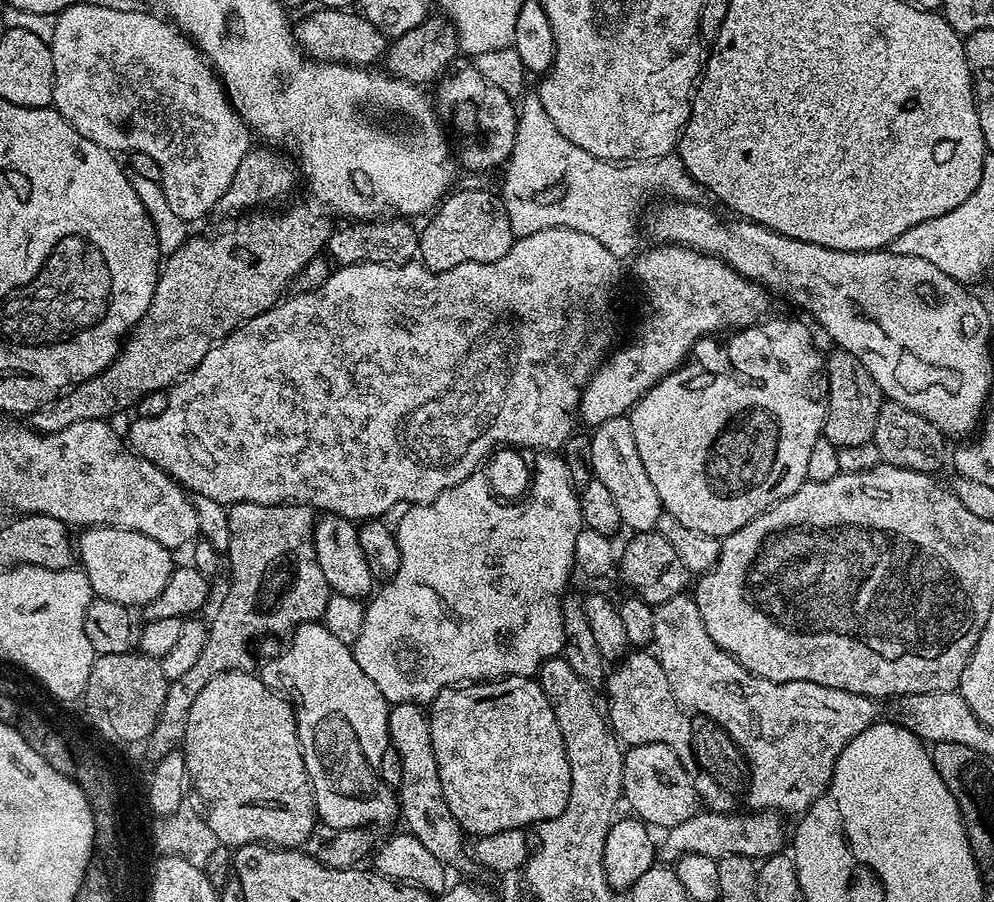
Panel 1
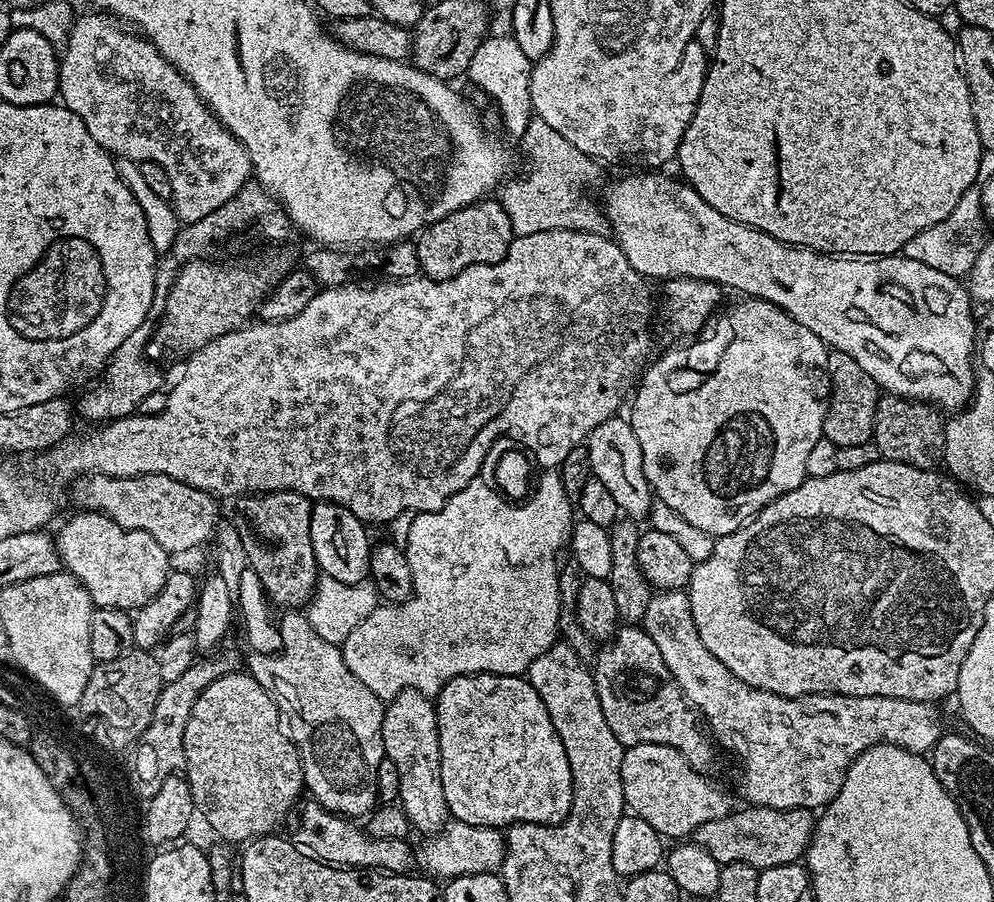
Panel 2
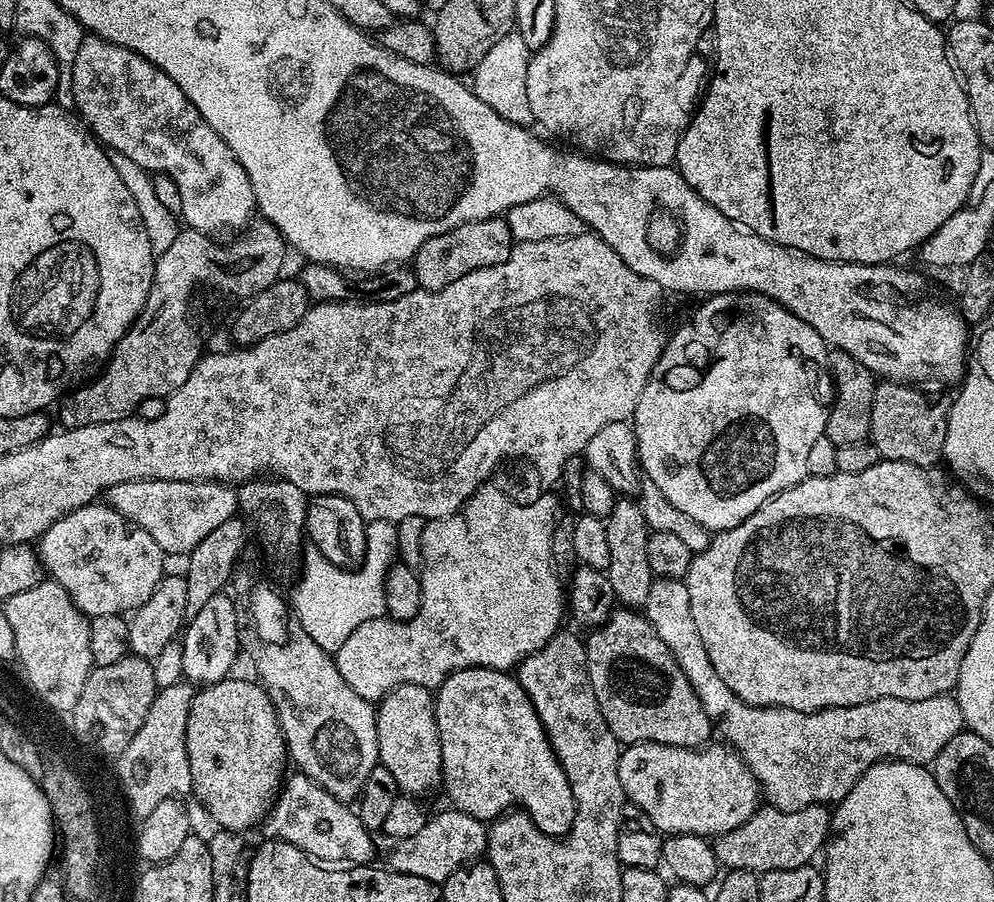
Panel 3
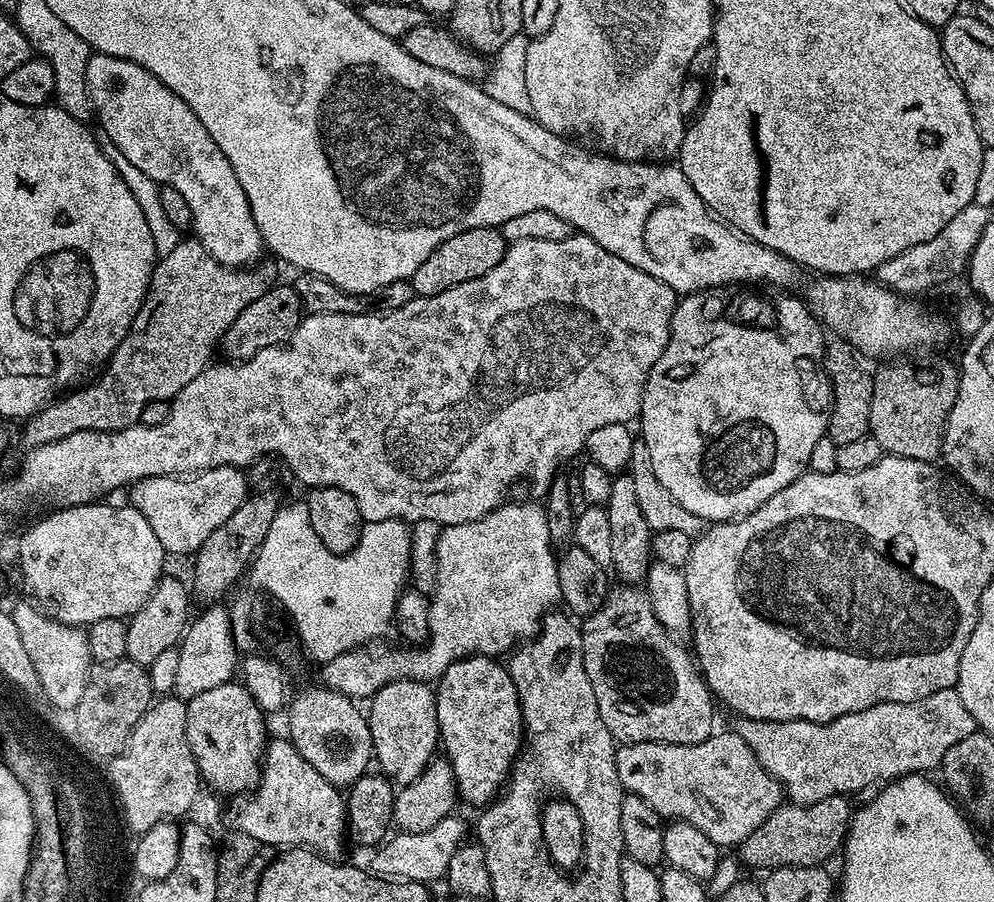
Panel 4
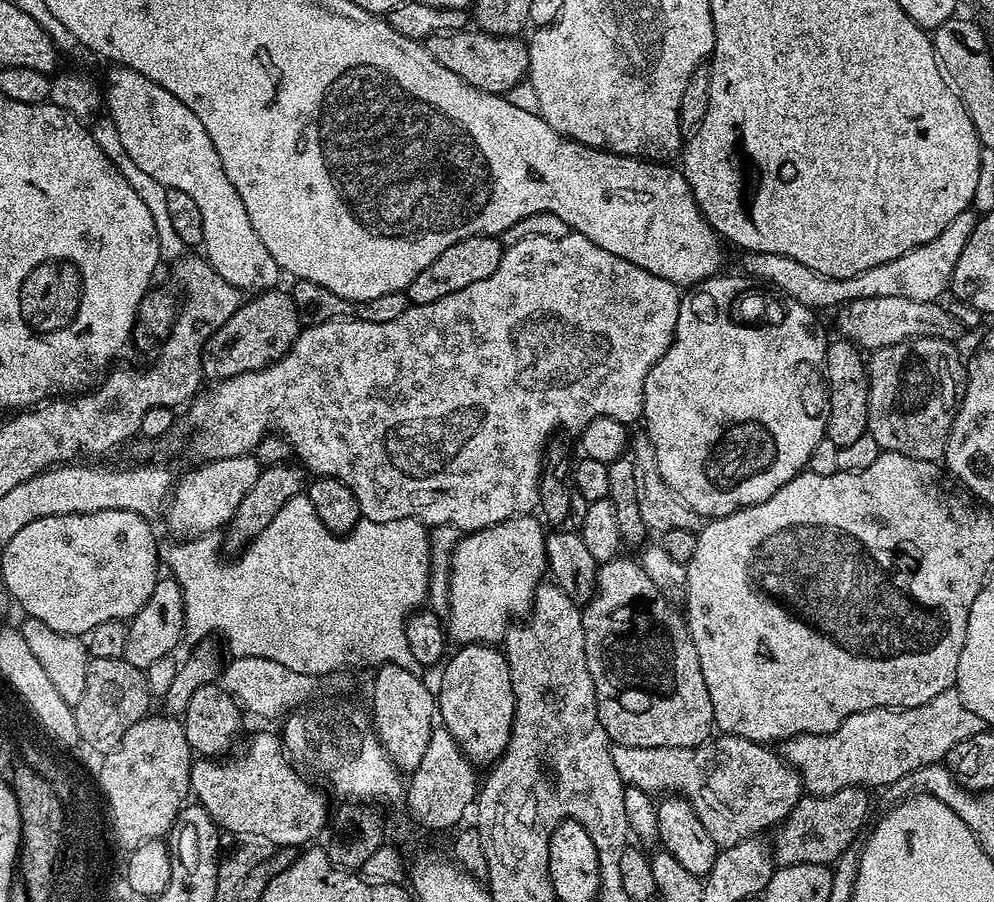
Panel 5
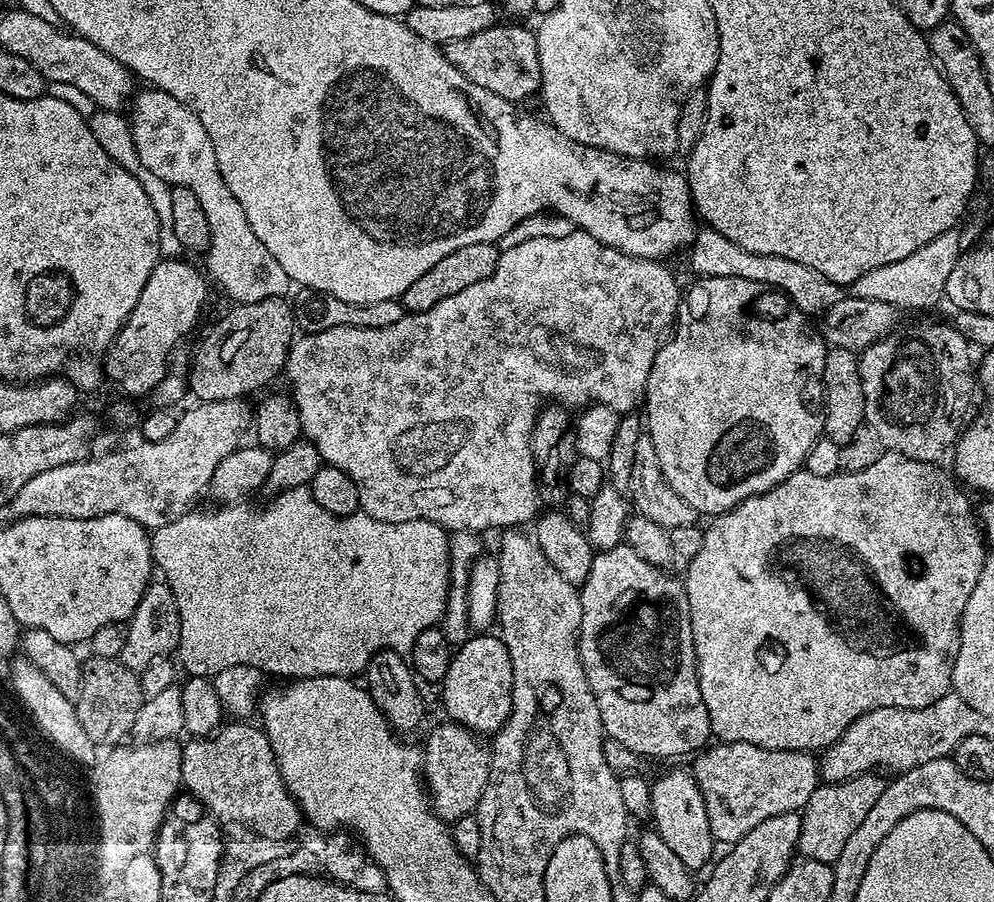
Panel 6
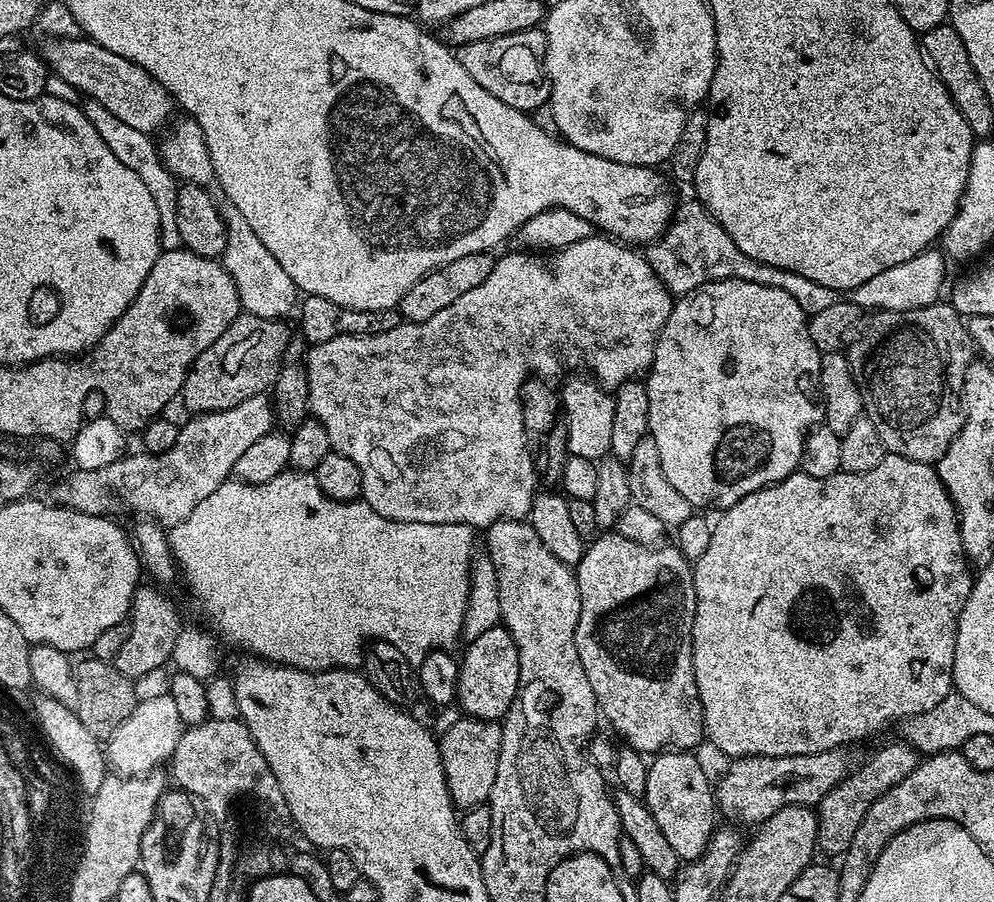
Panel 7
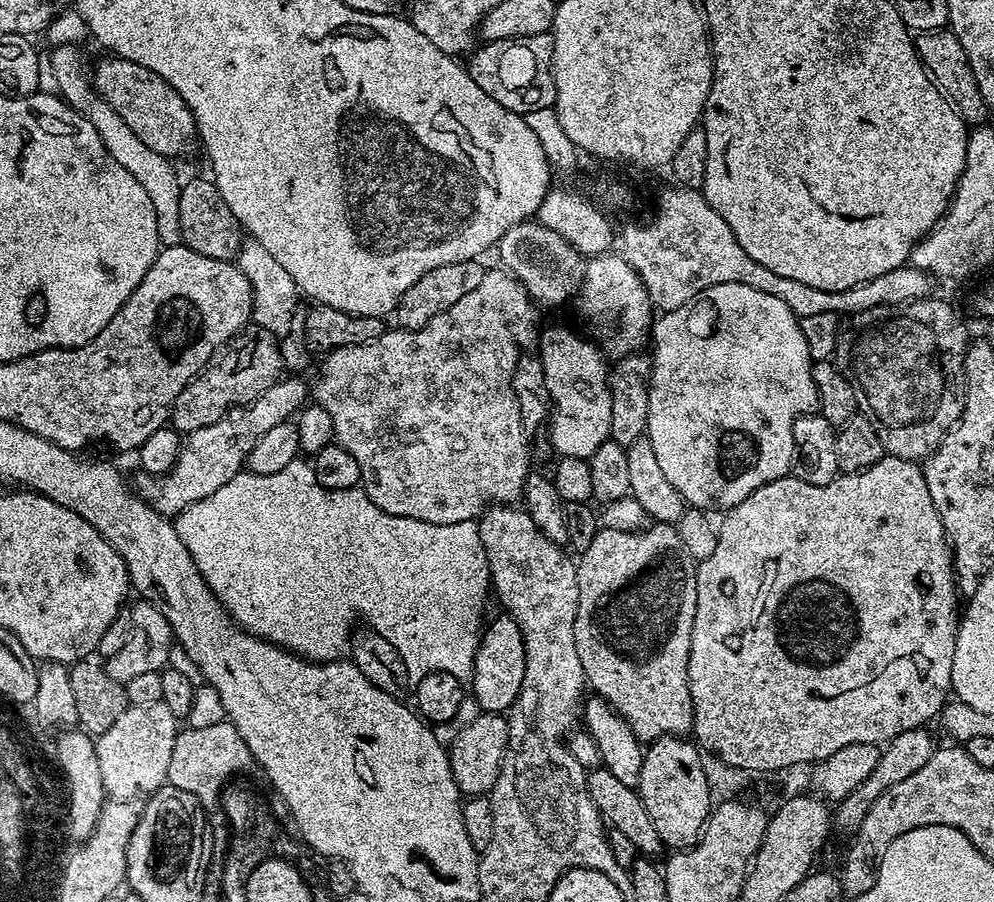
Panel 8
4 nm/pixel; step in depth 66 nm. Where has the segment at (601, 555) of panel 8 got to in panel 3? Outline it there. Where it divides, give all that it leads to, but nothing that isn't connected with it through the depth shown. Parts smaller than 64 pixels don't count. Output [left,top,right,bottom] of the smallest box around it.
[584,606,713,748]

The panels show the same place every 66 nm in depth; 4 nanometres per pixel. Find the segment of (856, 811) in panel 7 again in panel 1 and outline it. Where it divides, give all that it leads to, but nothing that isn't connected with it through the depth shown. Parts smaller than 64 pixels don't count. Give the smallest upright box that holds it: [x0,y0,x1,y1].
[658,810,786,862]

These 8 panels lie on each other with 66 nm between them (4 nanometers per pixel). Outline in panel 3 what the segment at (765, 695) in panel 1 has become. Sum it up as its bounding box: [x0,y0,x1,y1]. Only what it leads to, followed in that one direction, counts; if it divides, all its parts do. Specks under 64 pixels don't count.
[642,579,965,812]

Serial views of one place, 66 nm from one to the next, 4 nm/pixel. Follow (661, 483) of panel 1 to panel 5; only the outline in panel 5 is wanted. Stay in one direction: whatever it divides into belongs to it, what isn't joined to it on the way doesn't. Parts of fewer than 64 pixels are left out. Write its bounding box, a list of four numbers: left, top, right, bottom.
[642,274,830,518]

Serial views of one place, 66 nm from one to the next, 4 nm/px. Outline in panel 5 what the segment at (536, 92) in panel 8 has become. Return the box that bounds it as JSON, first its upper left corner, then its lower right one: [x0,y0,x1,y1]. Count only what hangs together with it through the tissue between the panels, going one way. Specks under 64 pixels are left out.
[426,30,528,94]

